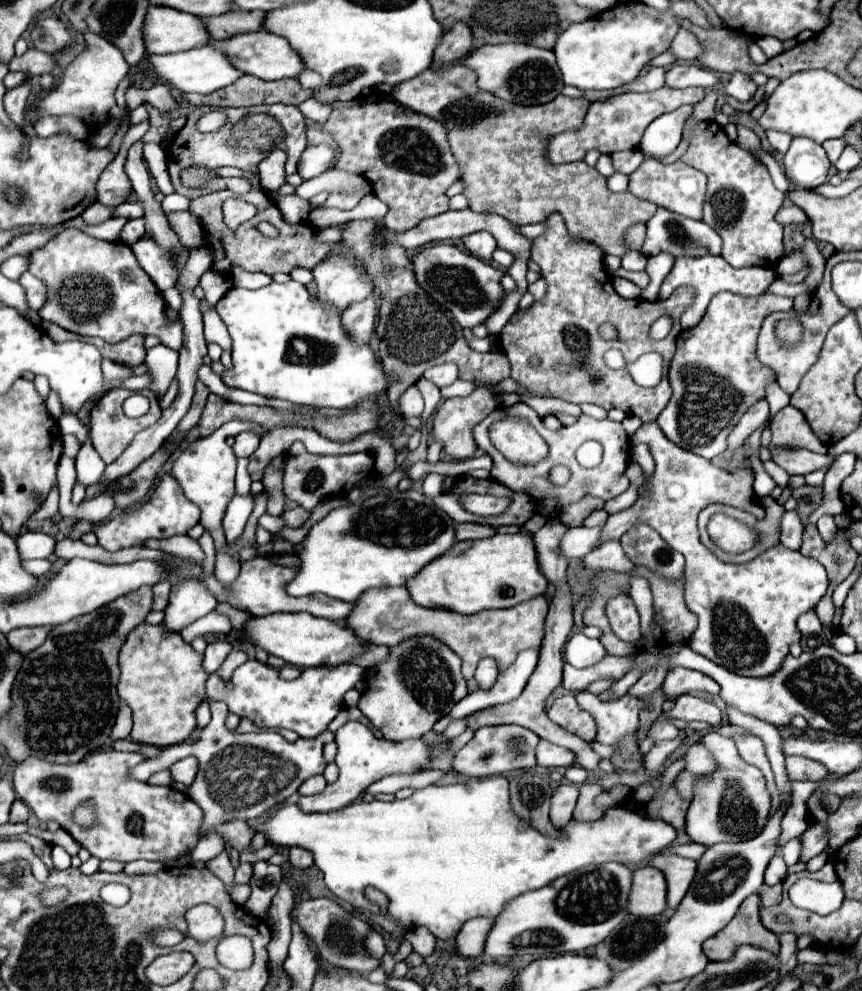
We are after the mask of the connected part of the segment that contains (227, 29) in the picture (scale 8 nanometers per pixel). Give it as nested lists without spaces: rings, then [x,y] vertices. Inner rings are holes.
[[[233,8],[233,12],[225,12],[221,16],[209,16],[205,20],[205,28],[209,28],[209,36],[213,40],[225,40],[239,32],[255,32],[261,30],[265,12],[245,12]]]

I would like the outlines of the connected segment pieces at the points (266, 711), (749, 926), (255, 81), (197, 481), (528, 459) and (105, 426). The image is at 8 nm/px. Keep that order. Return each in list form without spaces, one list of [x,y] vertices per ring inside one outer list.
[[[247,660],[233,672],[231,686],[217,674],[211,674],[205,690],[207,700],[225,702],[231,714],[249,718],[259,728],[287,728],[295,730],[301,738],[315,738],[327,730],[343,706],[343,694],[361,680],[363,672],[365,668],[361,666],[341,664],[337,668],[305,668],[299,678],[283,680],[279,670],[257,660]]]
[[[759,894],[745,898],[737,916],[715,936],[703,944],[703,952],[709,960],[727,960],[733,956],[733,950],[743,944],[753,944],[765,948],[773,954],[779,954],[779,938],[761,924],[761,900]]]
[[[241,76],[233,84],[211,94],[183,94],[193,106],[257,106],[257,104],[301,104],[311,98],[311,92],[301,88],[297,80],[265,82],[255,76]]]
[[[232,420],[223,424],[217,432],[205,436],[205,438],[197,438],[195,442],[191,442],[191,458],[189,458],[189,446],[179,454],[179,458],[173,462],[171,474],[177,478],[177,482],[181,484],[185,496],[195,502],[201,508],[201,524],[211,532],[213,540],[215,540],[215,570],[214,576],[222,584],[231,584],[239,575],[240,563],[233,560],[233,556],[229,556],[225,552],[225,536],[223,536],[223,528],[221,528],[221,518],[225,514],[225,508],[231,500],[231,496],[235,494],[235,474],[237,458],[233,454],[233,450],[227,446],[227,436],[231,434],[239,434],[243,430],[255,430],[259,434],[263,434],[265,430],[259,424],[253,422],[241,422],[241,420]]]
[[[501,420],[491,424],[493,446],[513,464],[537,464],[547,456],[543,438],[523,420]]]
[[[115,388],[115,390],[109,390],[107,394],[103,394],[103,398],[93,406],[93,414],[91,414],[91,440],[93,440],[93,448],[99,452],[99,456],[101,456],[101,460],[103,460],[105,464],[115,462],[115,460],[123,454],[123,450],[129,446],[129,442],[133,440],[133,436],[135,436],[137,432],[141,432],[143,428],[155,424],[155,422],[159,420],[159,416],[161,416],[159,400],[155,398],[155,394],[151,394],[149,390],[143,390],[141,394],[151,400],[151,410],[149,410],[145,416],[141,416],[141,418],[129,420],[129,418],[123,414],[121,404],[123,404],[123,400],[125,400],[127,396],[131,396],[131,394],[133,394],[131,390]]]

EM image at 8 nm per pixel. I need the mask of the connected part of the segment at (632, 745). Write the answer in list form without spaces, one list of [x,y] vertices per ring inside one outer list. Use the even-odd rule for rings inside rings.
[[[577,692],[575,698],[577,698],[577,704],[583,710],[593,714],[593,718],[597,722],[597,742],[601,742],[601,744],[619,744],[619,754],[615,754],[611,758],[615,770],[617,772],[637,770],[641,766],[643,758],[639,754],[635,732],[639,728],[639,712],[645,708],[645,704],[637,698],[627,696],[627,694],[623,698],[617,698],[617,700],[611,700],[611,702],[599,702],[599,698],[595,694],[589,694],[589,692]]]

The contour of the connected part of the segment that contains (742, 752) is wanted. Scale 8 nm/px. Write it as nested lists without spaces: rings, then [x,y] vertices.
[[[735,736],[733,740],[735,740],[737,748],[739,748],[739,756],[745,762],[757,766],[767,780],[767,790],[771,796],[771,808],[767,818],[768,822],[779,806],[780,794],[774,781],[774,773],[771,772],[771,766],[769,766],[769,760],[767,760],[765,750],[763,750],[763,742],[757,736]]]

